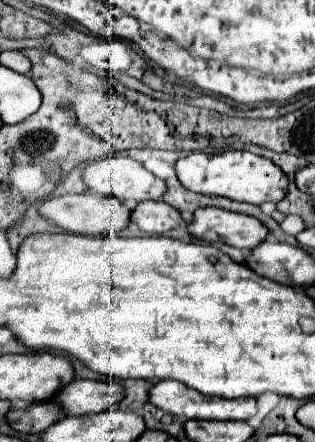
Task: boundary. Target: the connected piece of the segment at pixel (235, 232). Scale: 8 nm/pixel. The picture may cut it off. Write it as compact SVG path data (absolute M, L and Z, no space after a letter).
M214 206L198 208L186 228L202 242L224 242L240 250L252 250L268 236L268 230L260 220Z

